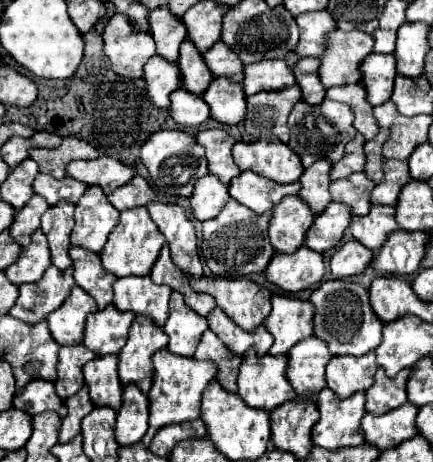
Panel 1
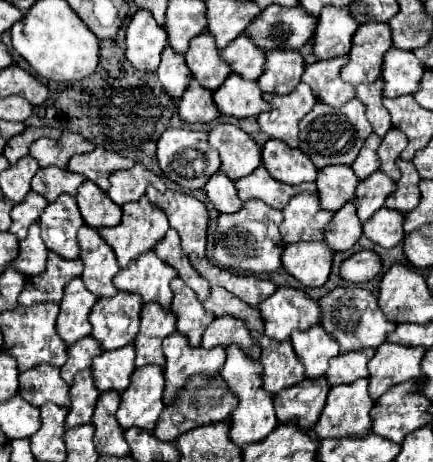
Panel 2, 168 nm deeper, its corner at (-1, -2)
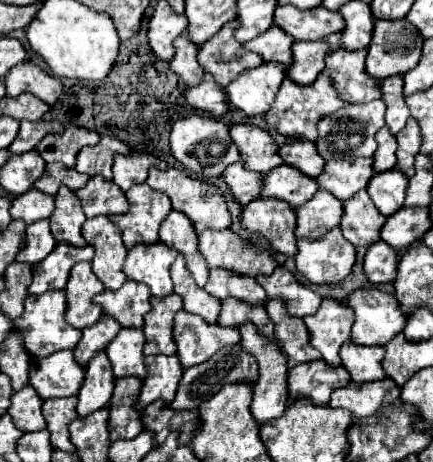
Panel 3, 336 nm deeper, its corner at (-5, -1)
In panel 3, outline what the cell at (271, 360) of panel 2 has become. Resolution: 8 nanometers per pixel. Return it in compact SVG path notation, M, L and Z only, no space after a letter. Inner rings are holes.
M269 299L267 313L275 323L275 337L279 347L289 357L289 367L321 357L321 353L309 343L309 329L305 327L303 319L289 315L283 299Z

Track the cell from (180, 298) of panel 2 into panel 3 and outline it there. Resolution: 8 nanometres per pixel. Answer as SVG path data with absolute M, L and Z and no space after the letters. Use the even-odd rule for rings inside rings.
M181 255L175 259L175 263L171 267L171 279L175 283L175 293L179 293L183 297L187 311L197 313L207 323L217 321L221 301L195 283L195 279L193 279L191 271L185 267L185 259Z

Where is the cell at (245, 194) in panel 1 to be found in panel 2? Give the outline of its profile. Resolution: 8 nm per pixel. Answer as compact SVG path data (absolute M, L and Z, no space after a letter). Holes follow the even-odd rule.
M259 166L249 176L243 176L237 180L237 192L239 192L241 200L263 200L267 206L281 210L281 208L285 208L289 198L303 194L303 192L315 194L317 188L315 188L315 184L297 184L297 186L281 184L281 182L273 180L265 172L263 166Z

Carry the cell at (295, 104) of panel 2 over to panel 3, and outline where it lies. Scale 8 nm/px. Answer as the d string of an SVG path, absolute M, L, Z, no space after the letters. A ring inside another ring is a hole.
M319 75L315 79L315 83L311 83L311 85L299 85L285 77L281 83L281 89L267 113L267 121L271 127L275 127L285 137L315 141L317 139L317 123L323 117L329 117L347 105L351 105L351 103L347 103L339 97L339 93L333 87L333 79L329 79L327 75Z

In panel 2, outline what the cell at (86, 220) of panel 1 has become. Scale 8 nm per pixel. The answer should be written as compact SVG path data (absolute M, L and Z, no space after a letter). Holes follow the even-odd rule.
M83 182L77 192L77 206L81 210L83 222L89 228L101 230L111 228L121 222L121 208L109 200L109 196L93 182Z

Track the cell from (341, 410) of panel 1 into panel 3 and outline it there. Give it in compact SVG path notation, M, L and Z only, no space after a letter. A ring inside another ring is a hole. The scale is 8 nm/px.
M393 379L369 381L369 383L349 383L333 391L329 405L343 407L353 413L353 419L359 421L363 417L375 415L375 411L383 405L395 403L401 395L401 387L393 383Z

